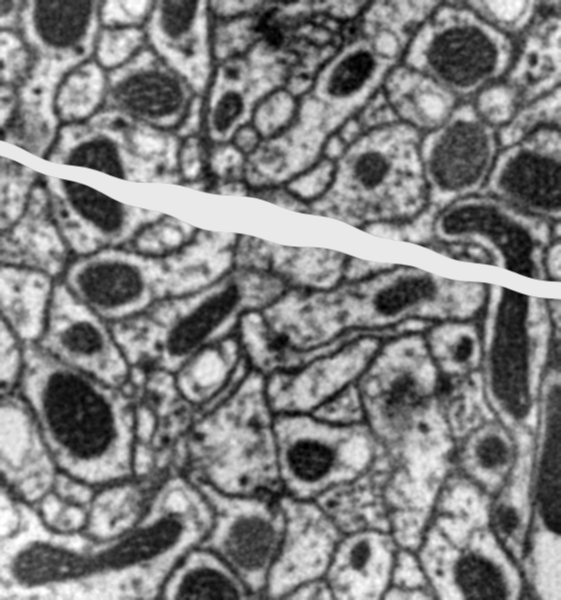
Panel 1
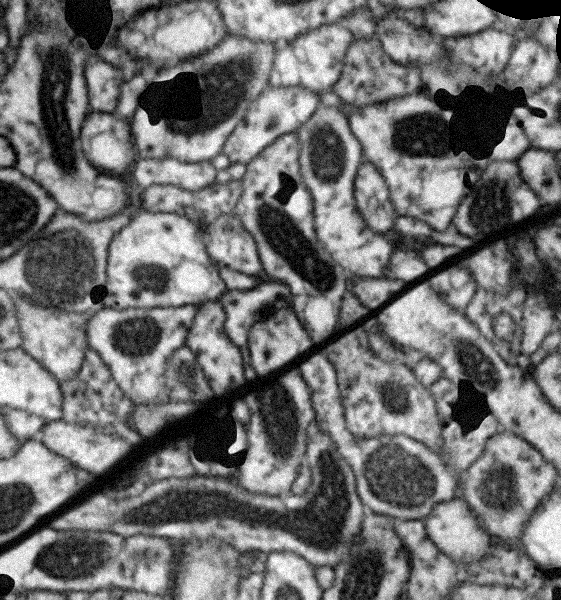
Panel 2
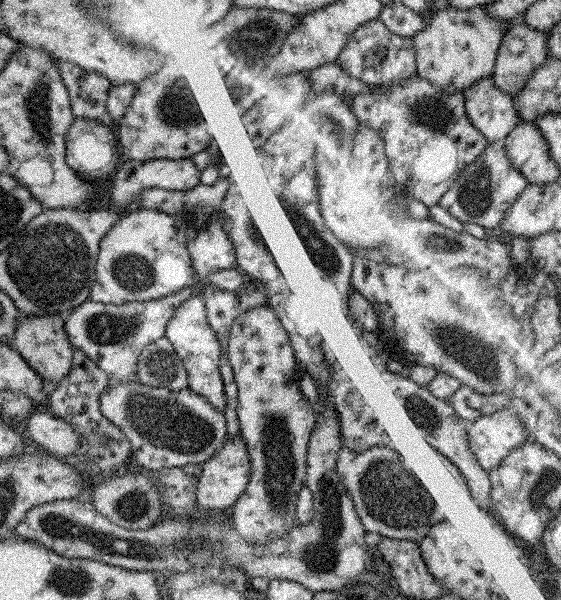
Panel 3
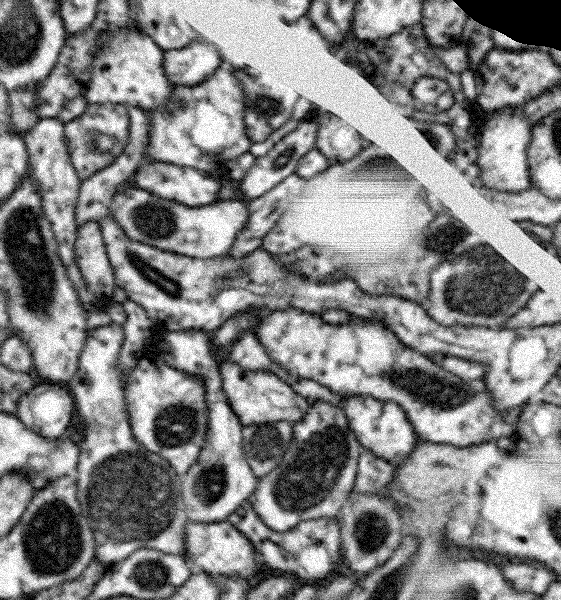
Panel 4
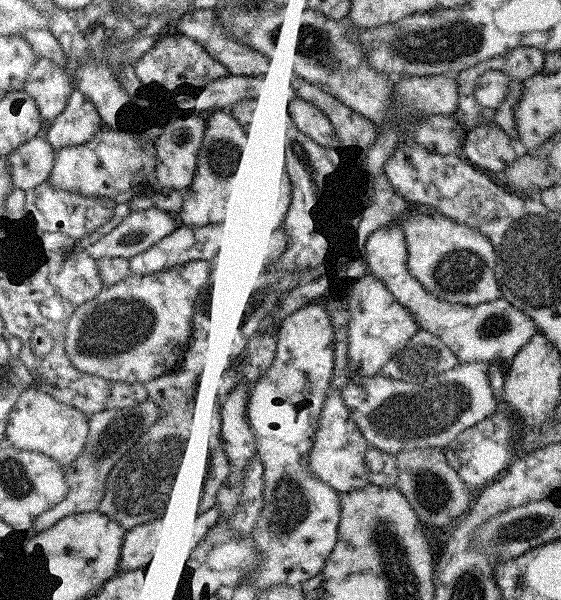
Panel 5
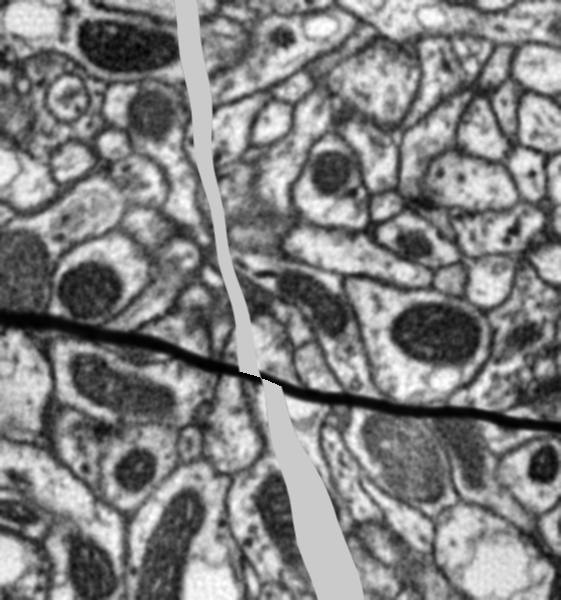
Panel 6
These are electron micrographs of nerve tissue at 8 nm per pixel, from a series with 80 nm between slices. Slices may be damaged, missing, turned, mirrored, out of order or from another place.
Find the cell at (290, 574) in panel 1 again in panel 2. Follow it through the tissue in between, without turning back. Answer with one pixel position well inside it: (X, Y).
(58, 340)

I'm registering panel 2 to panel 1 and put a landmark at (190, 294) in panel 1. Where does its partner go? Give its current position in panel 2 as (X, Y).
(316, 229)

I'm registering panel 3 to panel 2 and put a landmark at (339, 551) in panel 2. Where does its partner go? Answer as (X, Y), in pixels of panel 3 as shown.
(337, 572)

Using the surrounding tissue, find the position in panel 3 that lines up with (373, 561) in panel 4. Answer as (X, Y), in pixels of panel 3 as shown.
(115, 516)

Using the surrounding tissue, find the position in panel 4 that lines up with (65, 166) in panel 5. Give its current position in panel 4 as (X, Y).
(233, 82)

